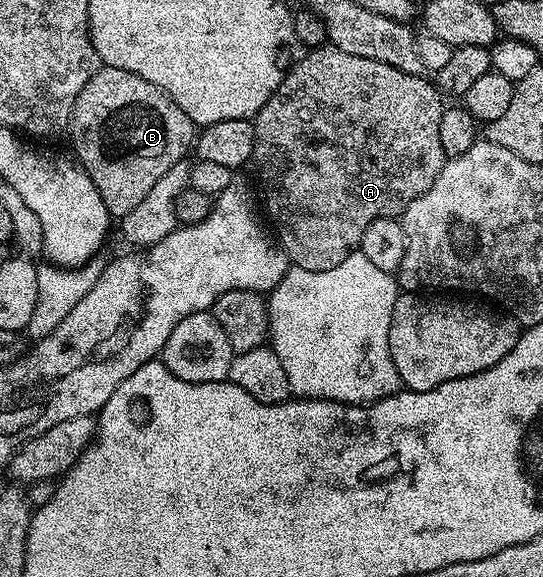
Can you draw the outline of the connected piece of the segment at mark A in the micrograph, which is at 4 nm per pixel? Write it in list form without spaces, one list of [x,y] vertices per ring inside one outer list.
[[[333,44],[315,46],[301,58],[302,55],[287,69],[284,80],[278,85],[276,92],[272,92],[272,96],[266,101],[264,108],[260,108],[260,112],[254,115],[252,119],[254,124],[254,157],[252,162],[253,165],[258,165],[258,178],[262,181],[262,194],[266,197],[266,210],[270,213],[271,220],[274,221],[272,230],[276,235],[278,245],[286,253],[287,259],[294,266],[299,266],[305,270],[324,272],[328,268],[336,268],[348,255],[355,253],[359,249],[362,237],[364,236],[364,228],[368,228],[368,224],[372,224],[372,220],[376,220],[377,218],[398,218],[399,216],[405,215],[408,204],[412,204],[412,200],[416,200],[416,196],[424,196],[424,192],[428,192],[428,188],[432,188],[436,176],[440,176],[442,166],[448,160],[444,148],[440,148],[440,116],[444,109],[444,98],[437,85],[431,79],[430,82],[426,79],[429,77],[423,76],[422,74],[400,72],[400,68],[392,68],[392,64],[384,64],[380,60],[368,60],[364,56],[352,56],[352,52],[344,52],[339,46]]]

